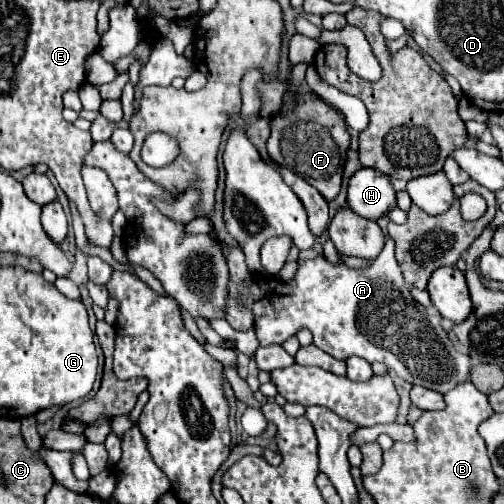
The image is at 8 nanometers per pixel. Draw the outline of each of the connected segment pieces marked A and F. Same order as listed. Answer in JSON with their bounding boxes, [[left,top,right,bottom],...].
[[240,239,470,394],[266,94,350,202]]

